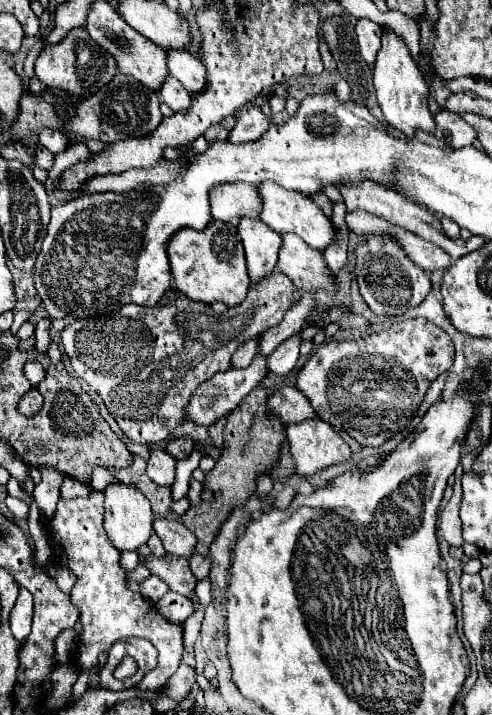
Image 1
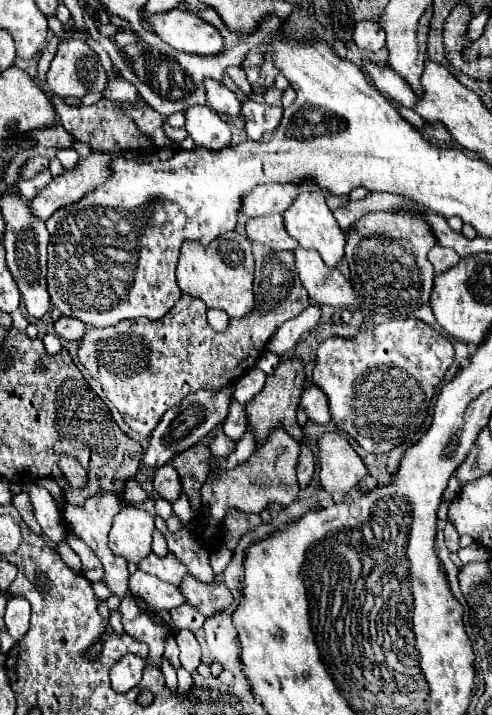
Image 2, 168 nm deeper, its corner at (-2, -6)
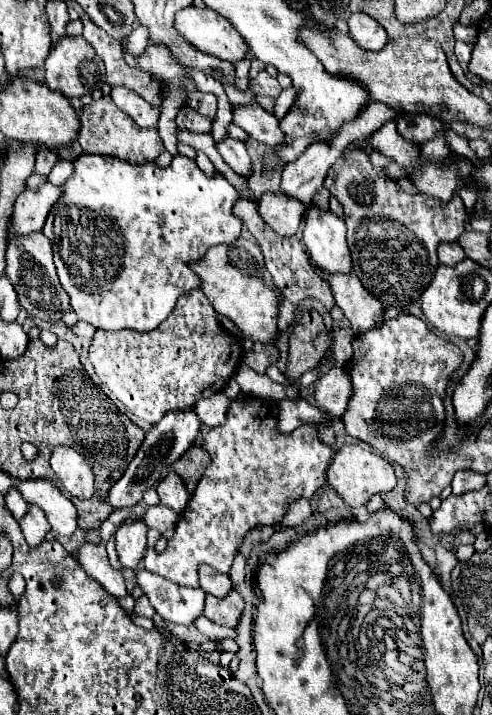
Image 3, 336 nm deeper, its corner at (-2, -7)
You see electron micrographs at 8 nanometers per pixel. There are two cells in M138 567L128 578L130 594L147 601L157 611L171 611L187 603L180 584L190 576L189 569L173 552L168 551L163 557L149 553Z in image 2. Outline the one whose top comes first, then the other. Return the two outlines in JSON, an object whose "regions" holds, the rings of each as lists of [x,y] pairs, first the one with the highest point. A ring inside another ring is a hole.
{"regions":[[[[171,551],[163,557],[149,553],[144,560],[141,560],[138,567],[146,574],[157,576],[170,584],[180,585],[185,577],[190,576],[189,569]]],[[[141,569],[129,575],[128,590],[130,594],[147,601],[152,610],[171,611],[187,603],[180,585],[164,582]]]]}

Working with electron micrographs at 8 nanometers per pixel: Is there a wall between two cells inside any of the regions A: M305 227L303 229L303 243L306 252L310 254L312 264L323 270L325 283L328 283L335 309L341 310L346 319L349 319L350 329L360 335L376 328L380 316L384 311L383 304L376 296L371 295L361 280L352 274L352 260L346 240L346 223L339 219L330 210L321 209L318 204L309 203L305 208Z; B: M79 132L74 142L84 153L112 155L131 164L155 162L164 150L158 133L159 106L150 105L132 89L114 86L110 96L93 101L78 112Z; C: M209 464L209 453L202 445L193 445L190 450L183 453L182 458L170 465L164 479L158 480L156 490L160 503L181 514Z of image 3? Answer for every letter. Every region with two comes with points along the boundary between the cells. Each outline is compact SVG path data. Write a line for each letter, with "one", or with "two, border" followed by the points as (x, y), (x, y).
A: two, border (323, 271), (337, 272), (351, 274)
B: two, border (111, 95), (113, 101), (140, 126), (157, 129)
C: two, border (169, 469), (180, 478), (190, 496)

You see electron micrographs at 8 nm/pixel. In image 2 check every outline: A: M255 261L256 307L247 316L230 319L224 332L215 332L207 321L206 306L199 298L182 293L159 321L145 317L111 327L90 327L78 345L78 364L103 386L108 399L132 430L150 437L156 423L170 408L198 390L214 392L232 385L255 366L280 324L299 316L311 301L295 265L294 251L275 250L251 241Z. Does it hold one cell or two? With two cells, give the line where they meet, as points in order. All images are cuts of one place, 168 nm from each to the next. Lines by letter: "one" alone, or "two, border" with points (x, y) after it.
A: one

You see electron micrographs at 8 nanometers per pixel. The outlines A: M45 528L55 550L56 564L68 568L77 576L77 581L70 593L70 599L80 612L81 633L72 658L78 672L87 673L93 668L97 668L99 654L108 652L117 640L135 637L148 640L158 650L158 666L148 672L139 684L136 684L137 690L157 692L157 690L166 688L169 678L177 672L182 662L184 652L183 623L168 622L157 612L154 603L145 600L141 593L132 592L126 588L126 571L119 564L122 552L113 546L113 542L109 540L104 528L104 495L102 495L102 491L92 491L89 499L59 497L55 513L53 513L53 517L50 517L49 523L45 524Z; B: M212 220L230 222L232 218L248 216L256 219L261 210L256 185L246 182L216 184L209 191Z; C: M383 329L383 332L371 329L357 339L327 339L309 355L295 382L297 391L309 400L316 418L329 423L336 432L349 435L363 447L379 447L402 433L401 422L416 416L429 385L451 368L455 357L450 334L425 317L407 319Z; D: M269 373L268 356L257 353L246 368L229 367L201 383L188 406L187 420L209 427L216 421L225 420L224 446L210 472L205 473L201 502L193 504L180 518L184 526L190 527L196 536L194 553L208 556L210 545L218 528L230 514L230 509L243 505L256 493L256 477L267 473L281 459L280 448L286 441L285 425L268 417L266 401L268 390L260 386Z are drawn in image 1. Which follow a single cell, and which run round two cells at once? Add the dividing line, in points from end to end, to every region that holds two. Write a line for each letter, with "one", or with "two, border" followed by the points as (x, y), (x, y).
A: one
B: one
C: one
D: two, border (259, 385), (241, 401), (224, 419)

